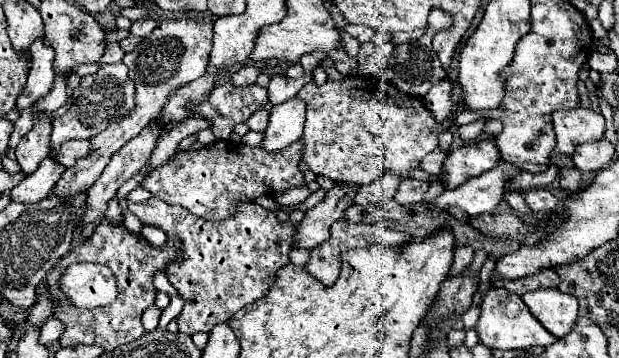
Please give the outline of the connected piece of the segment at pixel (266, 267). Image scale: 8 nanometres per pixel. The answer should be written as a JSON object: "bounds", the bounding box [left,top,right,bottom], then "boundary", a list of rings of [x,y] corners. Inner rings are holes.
{"bounds":[128,197,297,335],"boundary":[[[152,197],[147,203],[129,201],[128,209],[139,217],[142,224],[157,225],[165,233],[173,233],[183,241],[185,259],[183,263],[173,263],[173,267],[169,267],[167,279],[185,299],[183,311],[177,315],[179,331],[185,335],[195,335],[199,331],[209,333],[215,325],[225,323],[229,317],[233,317],[241,307],[261,299],[261,295],[265,295],[267,287],[273,283],[275,273],[281,267],[289,265],[289,251],[293,249],[293,239],[297,235],[297,225],[293,225],[291,221],[279,221],[273,211],[267,211],[257,203],[243,203],[235,217],[217,223],[205,221],[193,213],[187,213],[187,209],[179,205],[169,205],[156,197]]]}

